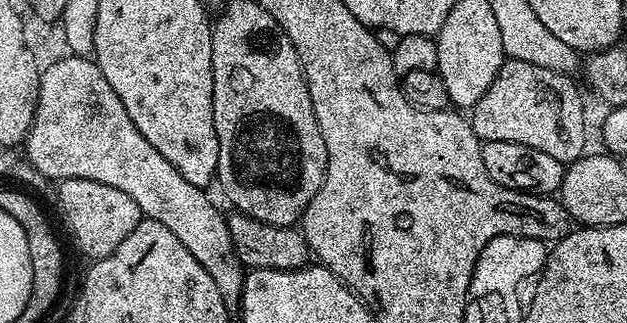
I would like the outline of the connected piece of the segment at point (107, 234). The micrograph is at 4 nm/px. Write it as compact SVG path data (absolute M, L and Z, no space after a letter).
M70 178L59 181L56 196L60 199L60 208L64 211L64 220L76 239L76 244L95 262L106 258L138 226L142 219L138 202L129 198L123 190L114 190L114 186L102 186L90 178Z

